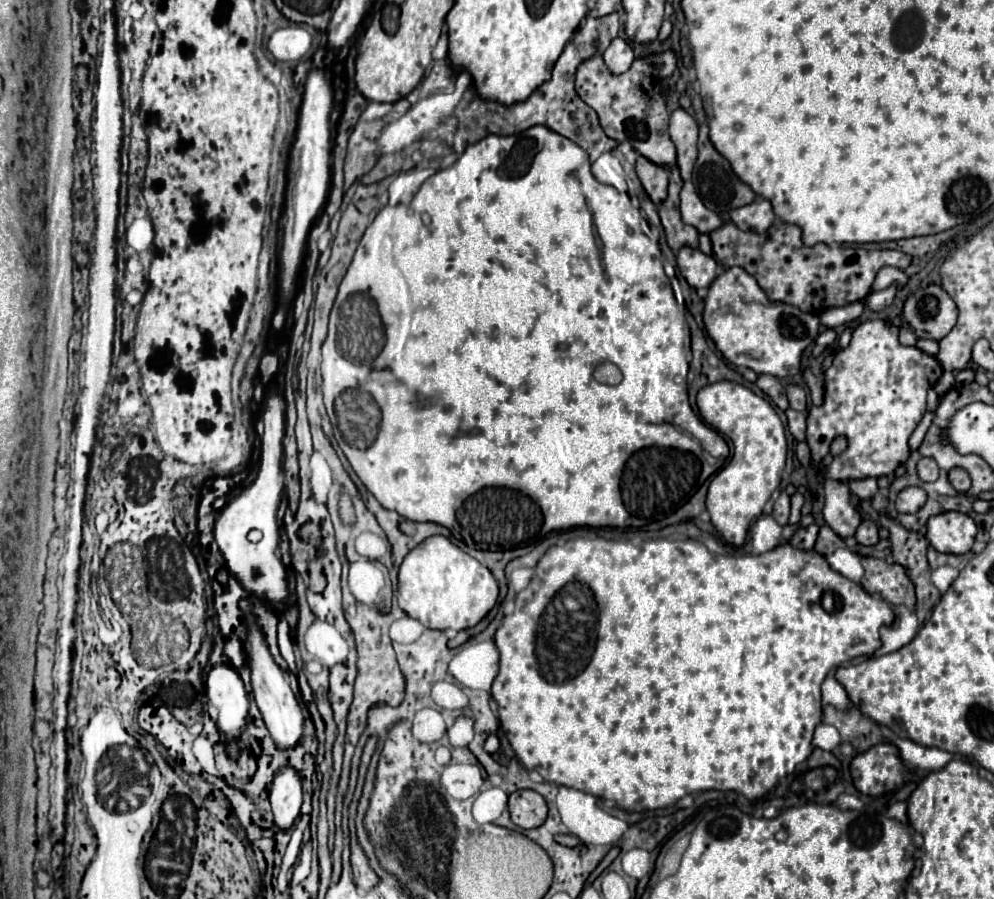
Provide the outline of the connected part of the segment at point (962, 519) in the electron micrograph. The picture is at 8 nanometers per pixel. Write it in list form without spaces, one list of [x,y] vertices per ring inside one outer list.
[[[941,513],[933,515],[927,523],[927,541],[939,553],[963,555],[971,551],[977,535],[977,525],[969,515],[963,513]]]

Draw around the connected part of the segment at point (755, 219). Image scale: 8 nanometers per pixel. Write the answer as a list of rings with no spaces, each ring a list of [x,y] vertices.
[[[757,199],[745,207],[731,211],[731,221],[743,231],[765,233],[771,227],[773,219],[775,219],[775,215],[773,215],[771,203],[767,199]]]

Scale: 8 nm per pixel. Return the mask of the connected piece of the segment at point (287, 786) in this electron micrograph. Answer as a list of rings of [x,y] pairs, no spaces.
[[[285,767],[277,773],[271,789],[271,807],[273,807],[273,821],[279,829],[291,829],[295,819],[299,817],[299,809],[303,803],[301,793],[301,779],[291,769]]]

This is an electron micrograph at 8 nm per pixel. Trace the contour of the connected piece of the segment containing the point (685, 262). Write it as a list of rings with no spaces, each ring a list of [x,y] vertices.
[[[683,247],[677,255],[677,267],[693,289],[707,289],[717,277],[717,261],[699,249]]]

